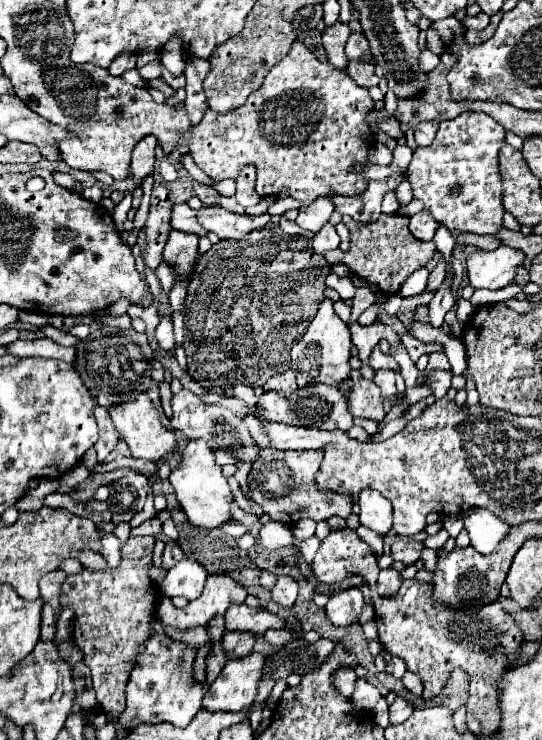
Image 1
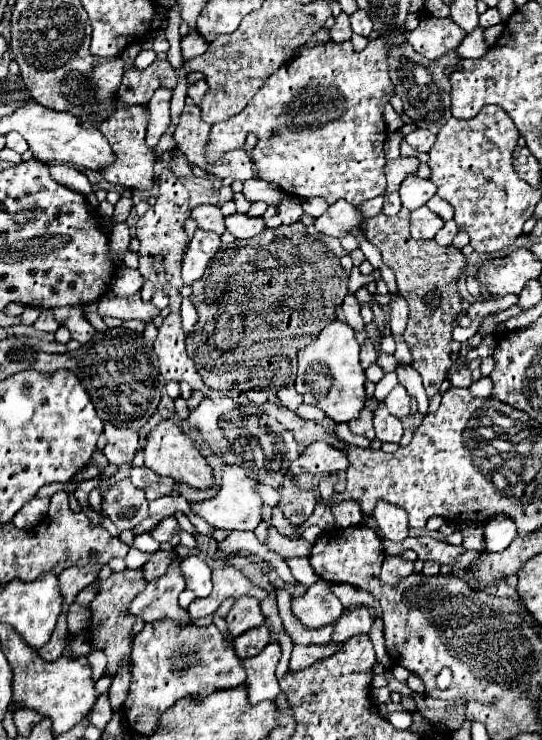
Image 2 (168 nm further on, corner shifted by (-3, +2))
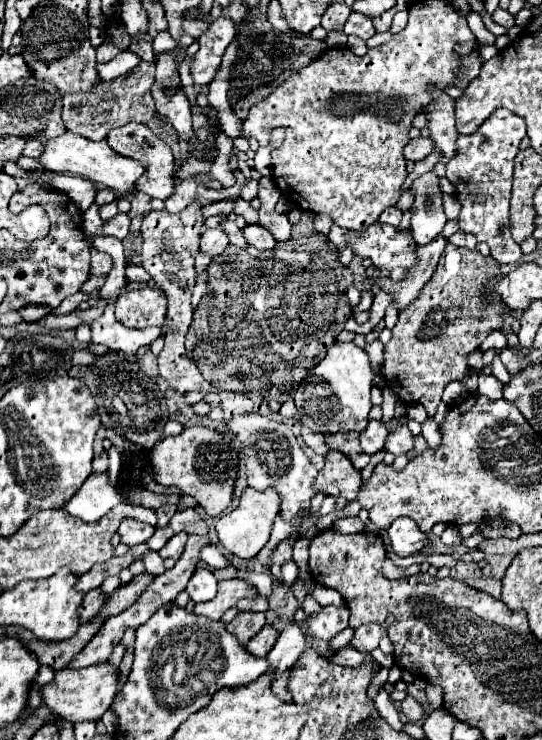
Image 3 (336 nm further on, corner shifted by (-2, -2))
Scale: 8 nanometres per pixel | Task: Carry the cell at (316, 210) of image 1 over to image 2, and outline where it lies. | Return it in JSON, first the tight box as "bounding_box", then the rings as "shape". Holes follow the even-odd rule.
{"bounding_box":[315,201,365,237],"shape":[[[337,201],[329,207],[329,211],[325,215],[315,219],[315,227],[317,227],[317,231],[331,235],[331,237],[343,237],[347,233],[365,235],[363,227],[361,227],[363,219],[365,217],[359,213],[357,207],[353,207],[347,201]]]}

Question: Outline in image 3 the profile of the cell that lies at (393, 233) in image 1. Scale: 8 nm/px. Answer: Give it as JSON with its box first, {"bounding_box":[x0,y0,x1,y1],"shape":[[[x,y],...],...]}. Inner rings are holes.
{"bounding_box":[380,243,508,415],"shape":[[[452,243],[446,245],[432,279],[422,287],[422,293],[414,307],[408,307],[398,315],[398,323],[392,329],[392,339],[384,347],[384,363],[380,373],[400,401],[422,403],[428,415],[434,415],[444,387],[450,381],[462,379],[462,373],[468,369],[466,355],[478,349],[490,331],[502,327],[502,313],[508,313],[508,309],[502,307],[502,303],[492,303],[482,297],[486,293],[484,289],[492,287],[492,279],[500,275],[500,265],[492,257],[482,257],[476,249],[460,249]]]}

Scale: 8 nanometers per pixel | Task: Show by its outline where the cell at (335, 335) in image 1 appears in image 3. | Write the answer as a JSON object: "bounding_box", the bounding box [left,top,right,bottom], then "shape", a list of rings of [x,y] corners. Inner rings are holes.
{"bounding_box":[294,341,374,433],"shape":[[[334,341],[326,357],[308,371],[296,389],[294,403],[298,407],[298,417],[314,433],[344,433],[344,431],[362,431],[368,421],[370,389],[372,389],[374,371],[370,369],[370,359],[364,349],[350,343]]]}

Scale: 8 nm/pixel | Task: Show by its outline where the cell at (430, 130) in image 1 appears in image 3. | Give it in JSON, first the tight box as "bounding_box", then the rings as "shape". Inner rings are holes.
{"bounding_box":[404,137,434,161],"shape":[[[418,137],[418,139],[408,141],[408,145],[404,147],[404,157],[410,159],[410,161],[420,161],[420,159],[424,159],[426,155],[430,155],[432,149],[434,149],[434,145],[432,145],[430,139]]]}

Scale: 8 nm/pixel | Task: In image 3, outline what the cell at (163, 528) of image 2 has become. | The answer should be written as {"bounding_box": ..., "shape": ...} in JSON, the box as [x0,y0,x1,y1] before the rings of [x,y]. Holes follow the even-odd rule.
{"bounding_box":[158,531,186,559],"shape":[[[180,531],[180,533],[176,533],[158,553],[160,553],[160,557],[162,559],[166,559],[166,557],[172,557],[172,559],[178,559],[180,555],[182,555],[182,549],[184,549],[184,545],[186,545],[186,533],[184,531]]]}

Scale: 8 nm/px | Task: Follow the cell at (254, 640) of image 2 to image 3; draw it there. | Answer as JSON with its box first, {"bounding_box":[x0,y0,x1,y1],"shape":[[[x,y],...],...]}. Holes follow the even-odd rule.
{"bounding_box":[246,625,278,657],"shape":[[[264,625],[262,631],[258,631],[258,633],[248,641],[246,649],[248,649],[248,653],[254,655],[254,657],[266,657],[268,651],[274,647],[276,639],[278,639],[278,631],[272,629],[272,627],[268,627],[268,625]]]}

